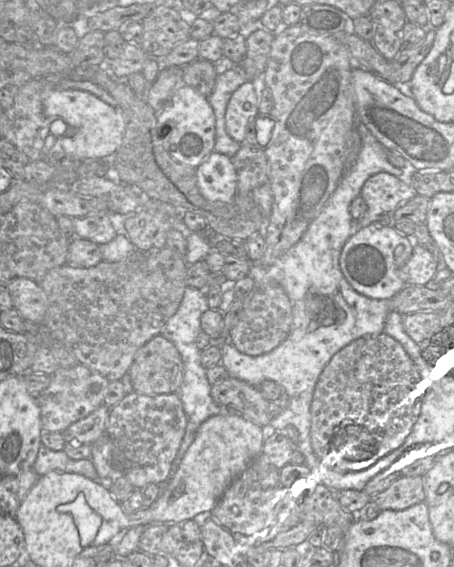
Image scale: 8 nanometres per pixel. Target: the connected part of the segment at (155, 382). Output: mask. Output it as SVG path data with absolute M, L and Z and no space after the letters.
M159 334L137 351L129 374L136 393L173 394L182 385L184 365L176 346Z

